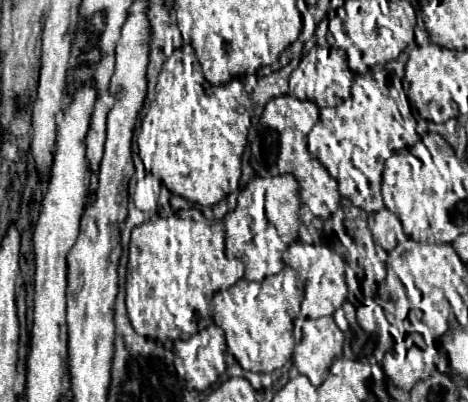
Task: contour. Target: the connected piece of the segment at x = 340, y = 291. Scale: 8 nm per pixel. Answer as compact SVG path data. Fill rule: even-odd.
M292 243L284 255L284 263L306 277L306 295L302 301L302 317L324 317L332 315L346 301L346 281L344 281L344 259L330 251L326 245L308 245L308 243Z

